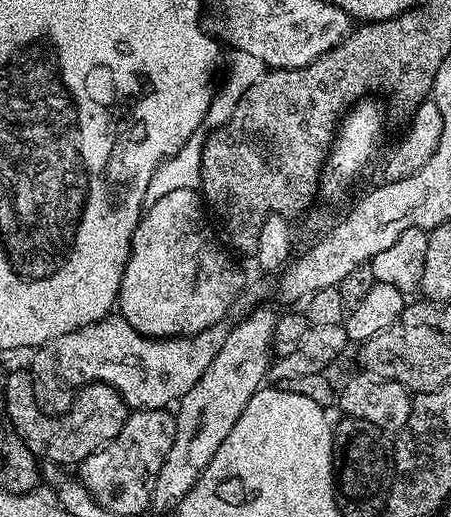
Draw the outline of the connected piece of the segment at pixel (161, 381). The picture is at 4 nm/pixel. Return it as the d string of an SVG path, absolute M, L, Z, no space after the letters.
M108 316L65 336L51 338L32 353L35 355L31 358L29 373L35 379L35 398L44 411L59 412L70 407L73 401L72 391L76 388L90 386L93 382L103 382L112 386L132 411L170 407L170 402L171 405L178 403L179 399L185 396L185 392L189 392L189 388L193 388L193 384L197 384L197 380L205 376L205 368L209 368L209 364L213 364L213 356L221 352L221 344L225 344L227 332L228 327L220 324L190 336L147 338L135 331L122 316Z

